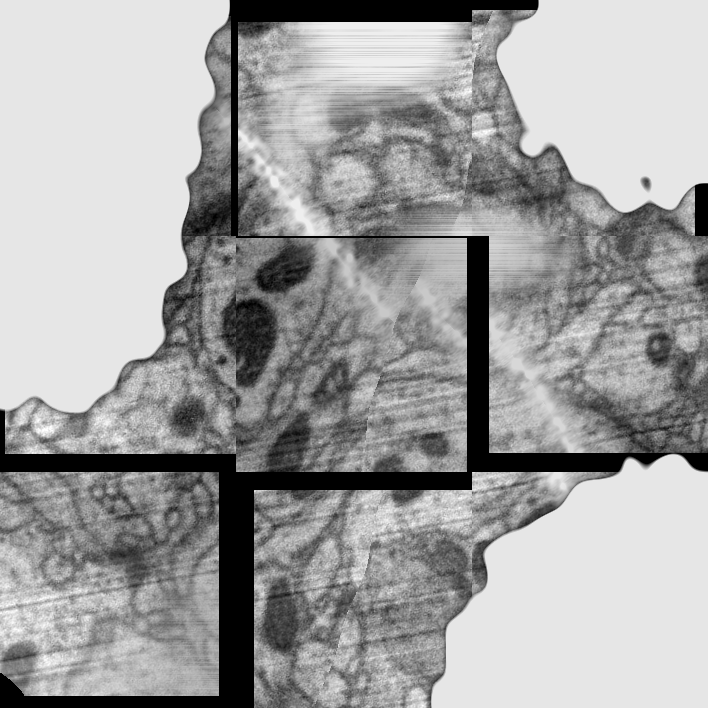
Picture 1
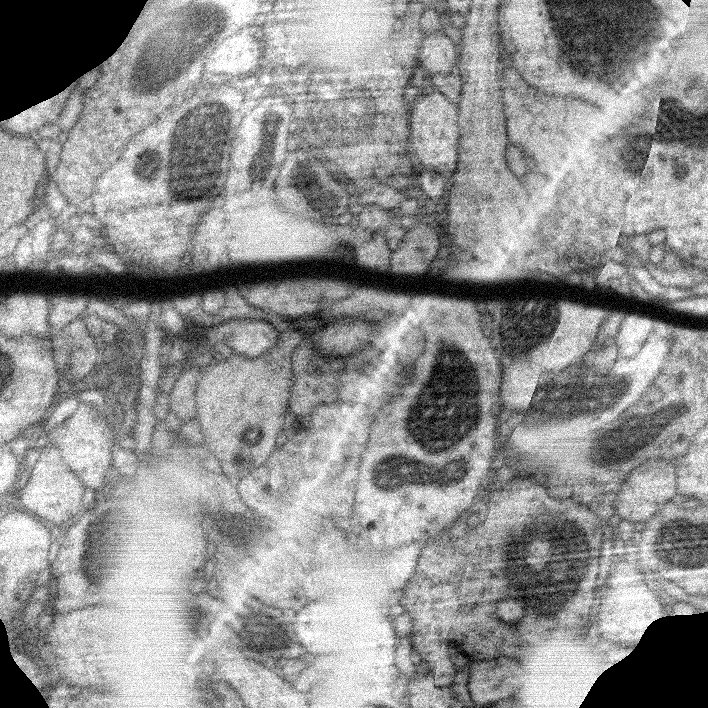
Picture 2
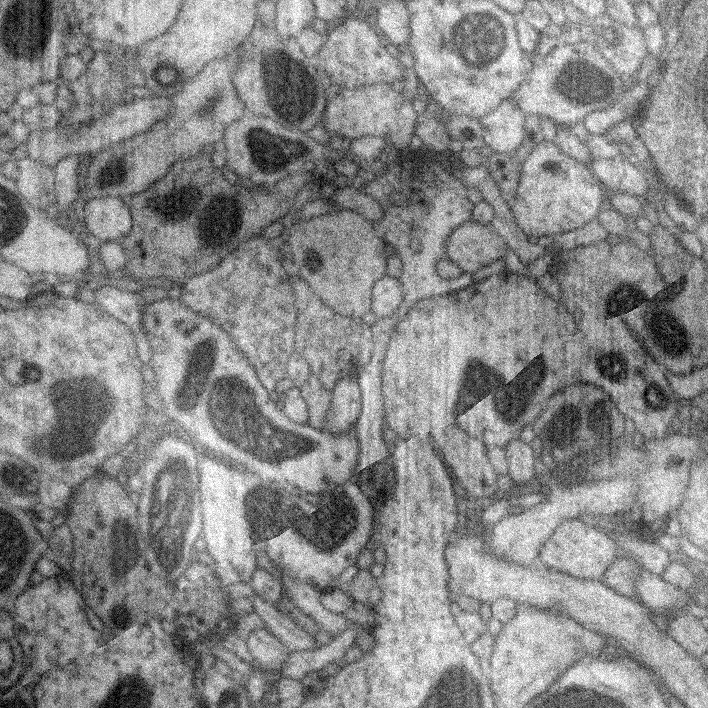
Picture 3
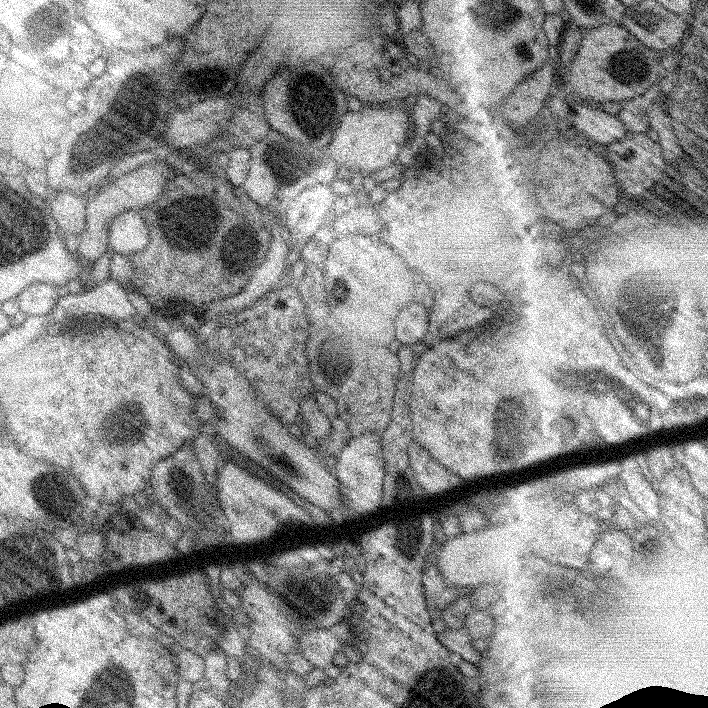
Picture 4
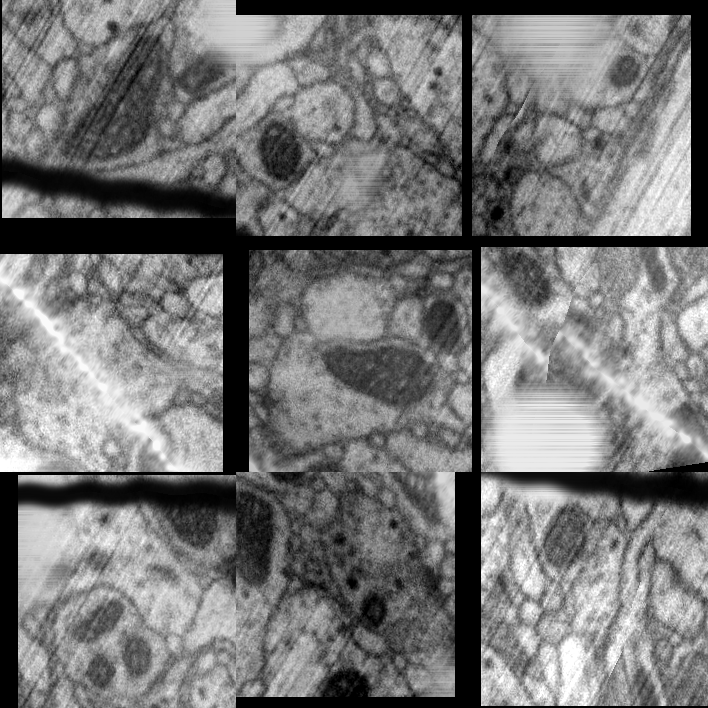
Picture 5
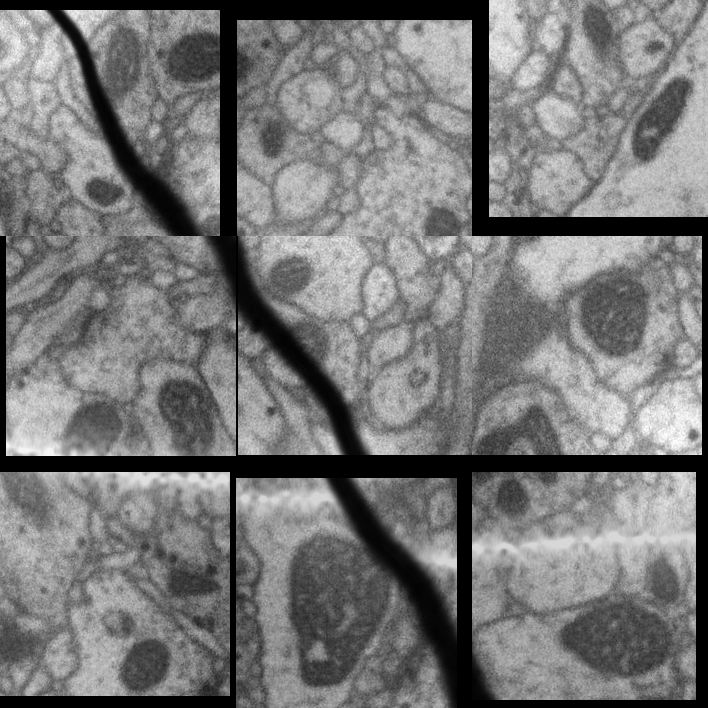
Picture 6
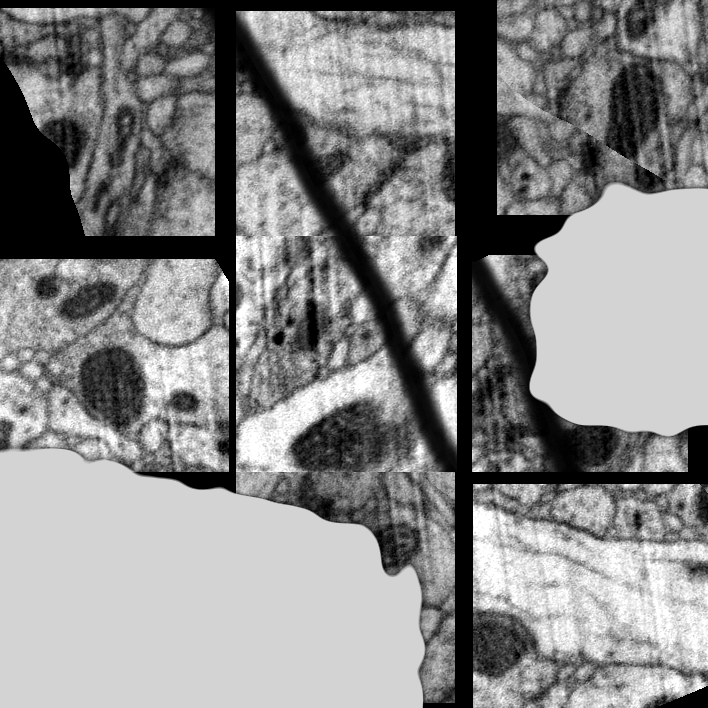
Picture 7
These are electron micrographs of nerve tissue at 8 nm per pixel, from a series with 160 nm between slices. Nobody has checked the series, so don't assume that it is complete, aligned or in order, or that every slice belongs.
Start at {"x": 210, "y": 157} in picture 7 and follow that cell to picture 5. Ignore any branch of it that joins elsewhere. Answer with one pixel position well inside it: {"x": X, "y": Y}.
{"x": 265, "y": 351}

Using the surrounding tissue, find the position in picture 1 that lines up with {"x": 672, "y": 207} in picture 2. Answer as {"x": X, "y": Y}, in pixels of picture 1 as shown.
{"x": 60, "y": 573}

